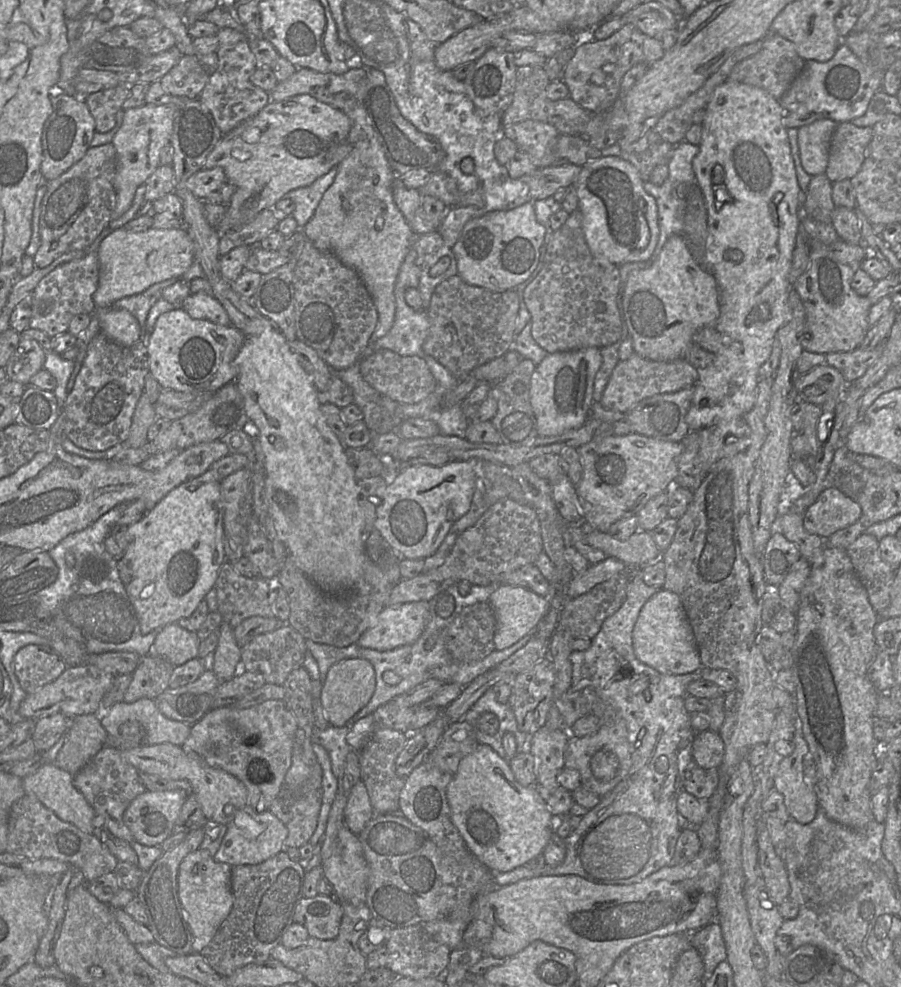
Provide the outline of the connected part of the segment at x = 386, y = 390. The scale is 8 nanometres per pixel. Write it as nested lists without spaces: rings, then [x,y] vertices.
[[[387,349],[367,357],[360,367],[361,376],[382,398],[401,403],[417,404],[427,399],[435,390],[436,382],[425,361],[418,356],[400,356]]]

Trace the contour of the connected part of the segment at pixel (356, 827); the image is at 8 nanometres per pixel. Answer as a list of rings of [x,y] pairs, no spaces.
[[[362,780],[351,788],[344,809],[344,824],[355,835],[363,830],[365,824],[373,817],[368,792]]]

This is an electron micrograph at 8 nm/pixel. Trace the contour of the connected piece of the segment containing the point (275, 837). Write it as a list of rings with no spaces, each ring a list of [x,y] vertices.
[[[244,806],[233,813],[233,820],[227,825],[227,832],[213,856],[216,862],[227,863],[230,866],[256,865],[284,850],[284,840],[287,828],[269,810],[255,811],[250,806]]]

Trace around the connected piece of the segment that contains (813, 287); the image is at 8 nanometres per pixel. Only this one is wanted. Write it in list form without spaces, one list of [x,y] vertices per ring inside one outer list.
[[[810,249],[808,268],[793,283],[804,308],[804,329],[799,333],[803,350],[824,355],[849,352],[863,342],[871,327],[868,314],[872,303],[851,288],[855,269],[837,261],[827,250]]]

